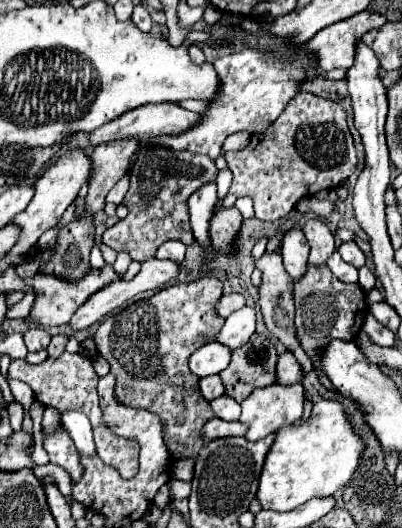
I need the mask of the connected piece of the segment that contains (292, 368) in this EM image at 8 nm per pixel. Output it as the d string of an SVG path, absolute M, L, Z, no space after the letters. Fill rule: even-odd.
M291 352L281 354L277 362L277 384L295 384L301 380L303 380L303 372L295 356L291 356Z

